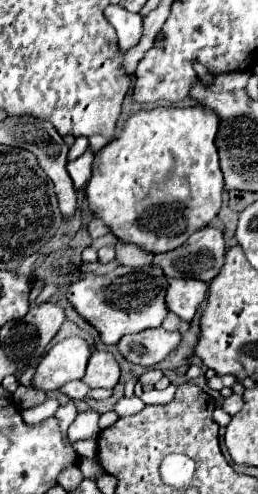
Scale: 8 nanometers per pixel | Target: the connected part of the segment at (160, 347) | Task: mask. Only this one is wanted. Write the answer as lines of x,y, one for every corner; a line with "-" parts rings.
157,327
127,335
117,343
117,347
129,363
151,367
163,361
179,345
179,341
181,335
177,331
165,331
163,327

